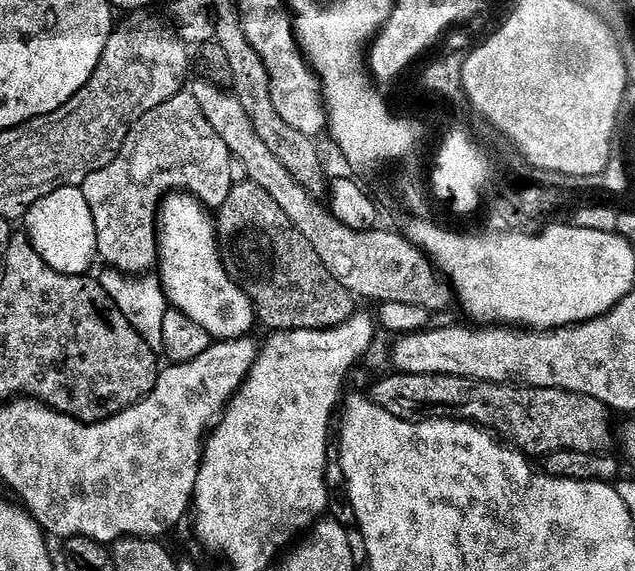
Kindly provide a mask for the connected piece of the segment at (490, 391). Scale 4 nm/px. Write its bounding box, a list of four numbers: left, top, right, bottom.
[369,372,612,456]

